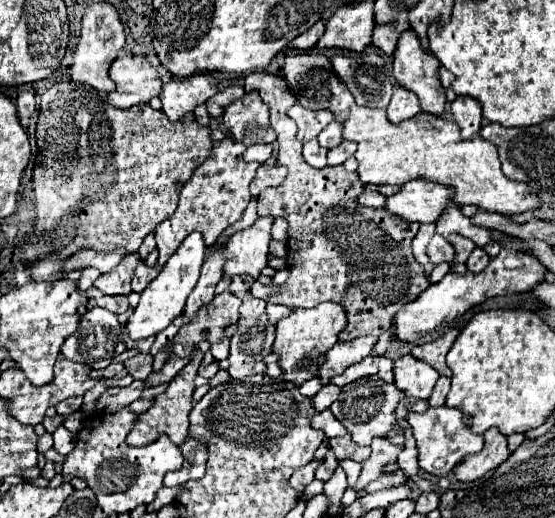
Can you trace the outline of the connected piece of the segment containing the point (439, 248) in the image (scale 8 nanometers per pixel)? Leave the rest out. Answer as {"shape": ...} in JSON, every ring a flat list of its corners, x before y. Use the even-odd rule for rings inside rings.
{"shape":[[435,234,427,246,427,256,431,264,441,264,441,262,451,264,455,260,455,248,447,238,441,238,439,234]]}

